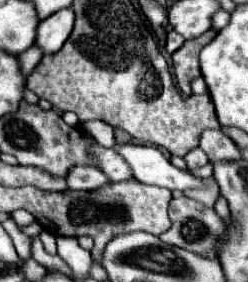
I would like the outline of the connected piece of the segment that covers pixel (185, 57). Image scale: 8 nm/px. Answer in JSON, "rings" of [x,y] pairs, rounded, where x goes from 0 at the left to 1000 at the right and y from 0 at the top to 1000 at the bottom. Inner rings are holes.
{"rings":[[[847,103],[798,138],[750,145],[710,188],[694,188],[694,230],[702,230],[702,266],[718,287],[718,309],[742,337],[774,337],[766,323],[766,287],[806,266],[806,223],[798,223],[798,188],[806,174],[863,138],[871,110]]]}

